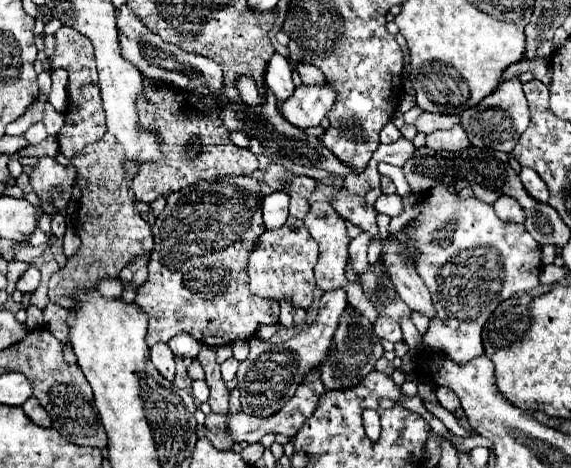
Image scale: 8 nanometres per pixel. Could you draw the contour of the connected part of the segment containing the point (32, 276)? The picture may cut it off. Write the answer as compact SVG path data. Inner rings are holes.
M29 267L29 269L23 273L23 277L17 281L17 289L19 289L21 293L33 293L33 291L37 289L37 285L39 285L39 277L41 277L39 269L37 269L37 267Z

